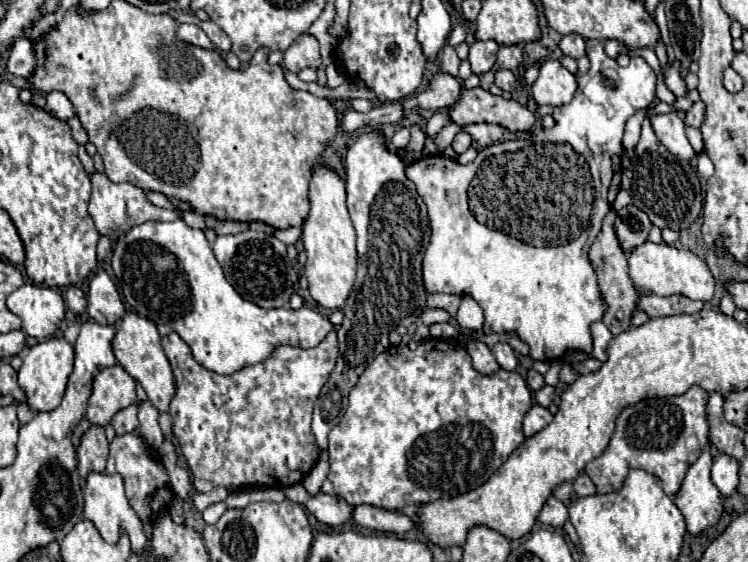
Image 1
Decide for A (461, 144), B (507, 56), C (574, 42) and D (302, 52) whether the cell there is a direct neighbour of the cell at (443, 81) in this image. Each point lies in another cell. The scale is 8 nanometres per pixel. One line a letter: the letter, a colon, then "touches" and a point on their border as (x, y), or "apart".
A: apart
B: apart
C: apart
D: apart

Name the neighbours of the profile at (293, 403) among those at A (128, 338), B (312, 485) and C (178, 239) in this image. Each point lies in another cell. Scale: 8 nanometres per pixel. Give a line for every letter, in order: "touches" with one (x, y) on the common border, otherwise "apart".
A: touches (171, 371)
B: touches (311, 468)
C: touches (246, 365)

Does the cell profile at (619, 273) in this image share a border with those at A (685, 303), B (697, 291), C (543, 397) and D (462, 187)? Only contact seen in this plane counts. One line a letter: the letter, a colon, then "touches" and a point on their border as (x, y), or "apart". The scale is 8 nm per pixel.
A: touches (637, 300)
B: touches (629, 275)
C: apart
D: touches (592, 265)

